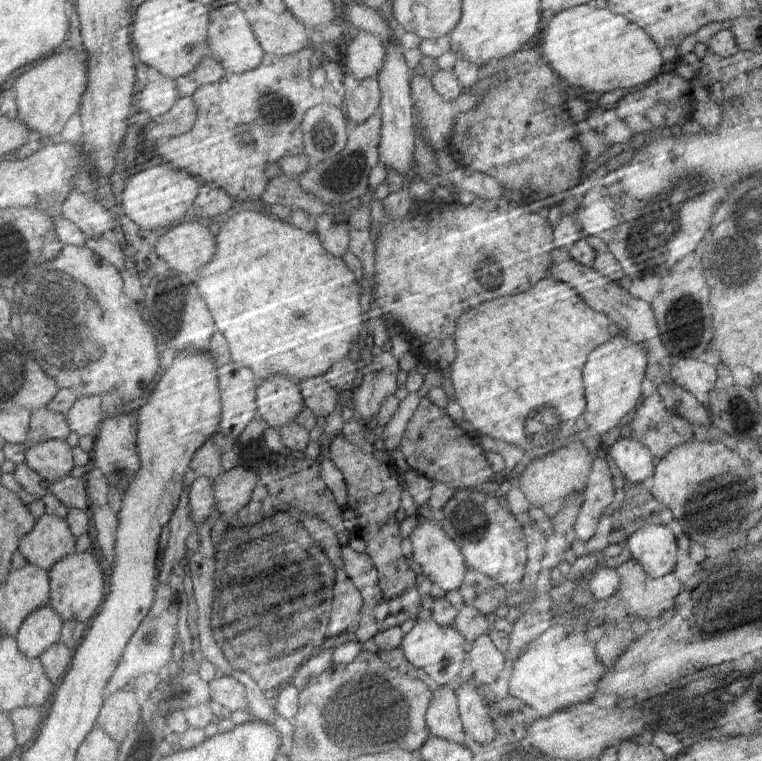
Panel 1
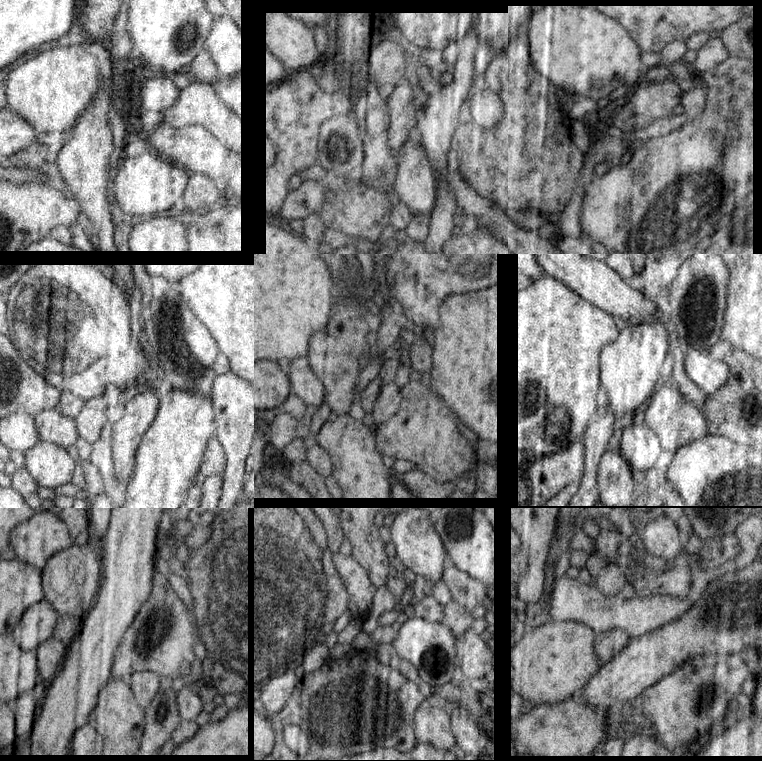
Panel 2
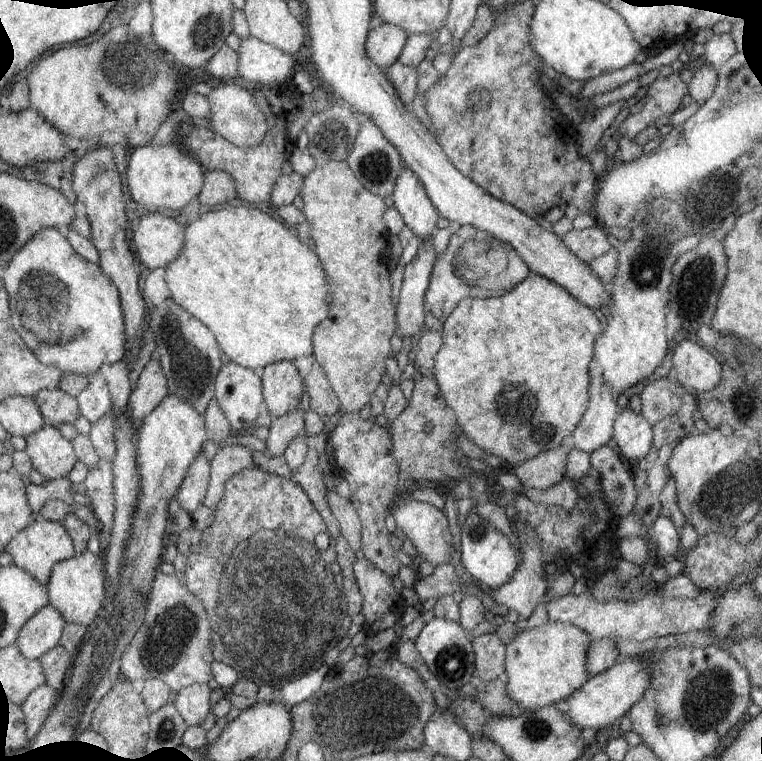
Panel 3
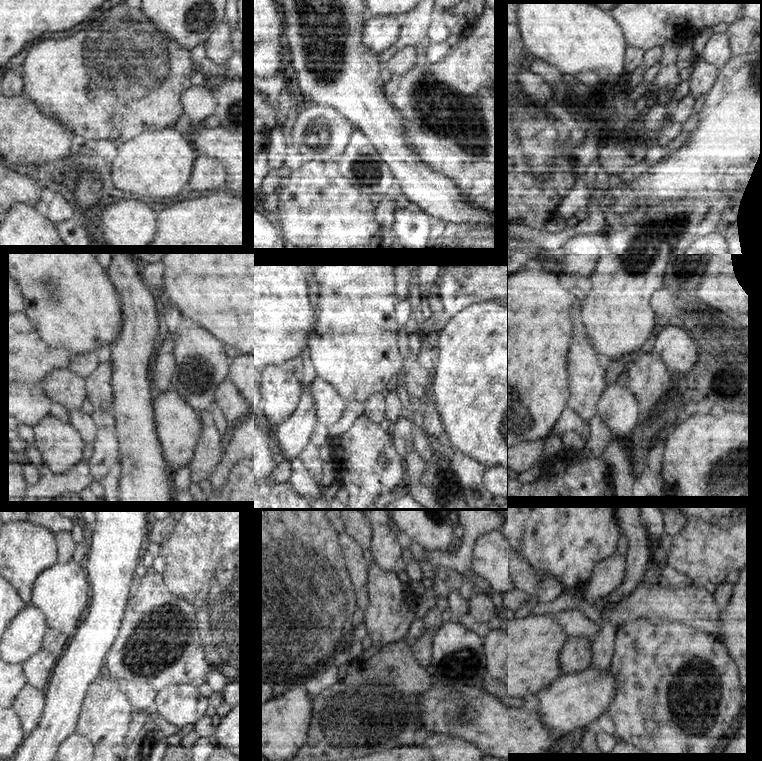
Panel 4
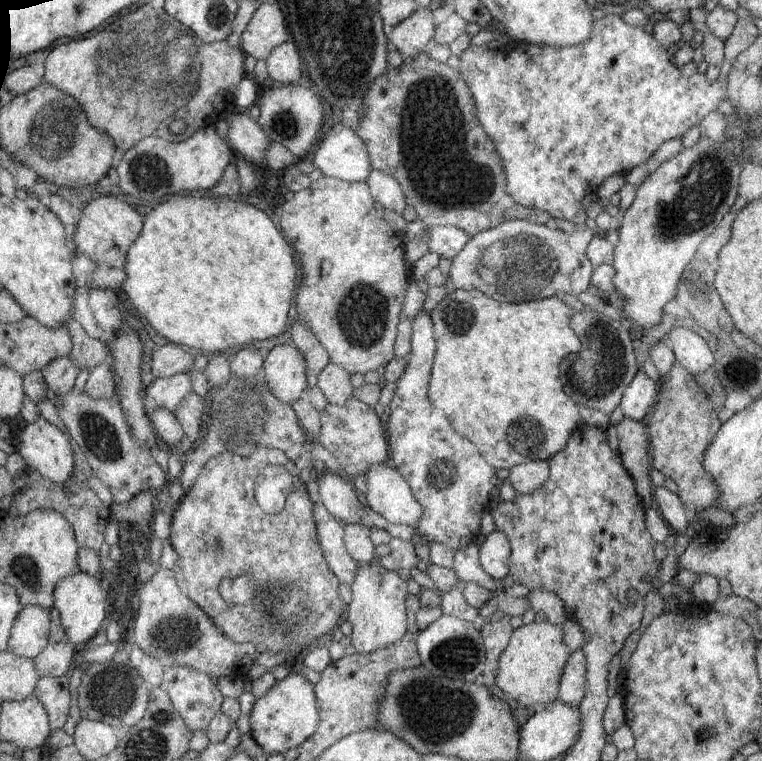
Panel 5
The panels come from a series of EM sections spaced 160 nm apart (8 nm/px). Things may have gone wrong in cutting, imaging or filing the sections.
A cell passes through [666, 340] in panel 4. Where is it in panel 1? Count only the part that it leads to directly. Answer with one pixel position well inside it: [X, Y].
[694, 376]

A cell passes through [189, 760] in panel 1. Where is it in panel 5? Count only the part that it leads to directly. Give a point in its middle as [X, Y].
[288, 714]

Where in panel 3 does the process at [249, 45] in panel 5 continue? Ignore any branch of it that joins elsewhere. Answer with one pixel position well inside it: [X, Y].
[269, 20]

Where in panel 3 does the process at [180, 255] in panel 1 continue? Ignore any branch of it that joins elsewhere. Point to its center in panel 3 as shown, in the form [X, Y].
[158, 239]

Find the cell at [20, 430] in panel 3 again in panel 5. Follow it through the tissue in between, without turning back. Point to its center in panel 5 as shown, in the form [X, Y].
[4, 394]

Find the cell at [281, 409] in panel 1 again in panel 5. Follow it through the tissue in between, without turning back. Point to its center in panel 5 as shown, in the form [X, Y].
[285, 368]

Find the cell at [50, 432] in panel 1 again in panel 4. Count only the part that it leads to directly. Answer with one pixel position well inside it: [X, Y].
[66, 388]

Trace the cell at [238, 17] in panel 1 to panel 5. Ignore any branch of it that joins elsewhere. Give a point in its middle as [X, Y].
[284, 65]

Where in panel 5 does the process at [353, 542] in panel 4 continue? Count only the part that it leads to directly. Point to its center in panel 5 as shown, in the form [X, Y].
[332, 536]

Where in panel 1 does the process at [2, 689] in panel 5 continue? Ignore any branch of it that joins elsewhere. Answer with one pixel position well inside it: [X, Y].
[8, 678]

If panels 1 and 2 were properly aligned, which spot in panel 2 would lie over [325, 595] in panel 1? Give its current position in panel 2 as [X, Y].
[311, 593]

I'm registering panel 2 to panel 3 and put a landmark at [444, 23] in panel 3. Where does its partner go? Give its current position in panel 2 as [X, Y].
[455, 36]

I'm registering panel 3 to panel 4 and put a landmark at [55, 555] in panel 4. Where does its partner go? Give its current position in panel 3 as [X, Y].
[71, 551]

